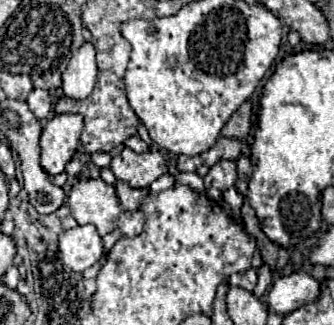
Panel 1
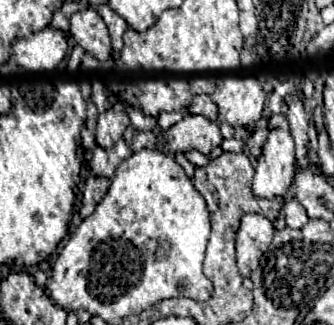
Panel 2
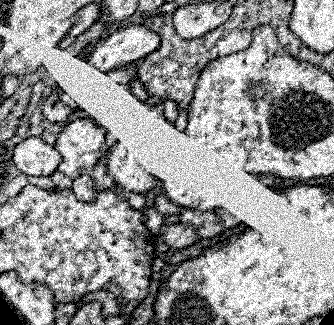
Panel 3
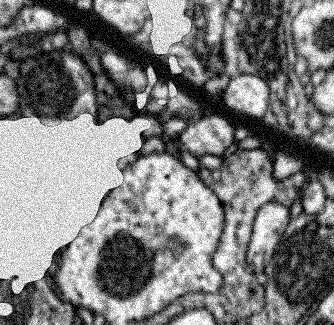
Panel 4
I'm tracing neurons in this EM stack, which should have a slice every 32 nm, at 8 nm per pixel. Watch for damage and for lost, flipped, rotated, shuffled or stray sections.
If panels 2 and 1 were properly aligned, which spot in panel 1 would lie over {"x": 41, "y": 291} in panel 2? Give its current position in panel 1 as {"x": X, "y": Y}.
{"x": 292, "y": 28}

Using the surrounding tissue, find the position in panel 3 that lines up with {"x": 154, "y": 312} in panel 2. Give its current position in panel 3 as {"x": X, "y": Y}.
{"x": 313, "y": 59}

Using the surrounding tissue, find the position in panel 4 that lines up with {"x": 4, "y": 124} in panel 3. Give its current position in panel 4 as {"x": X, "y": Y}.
{"x": 291, "y": 98}

